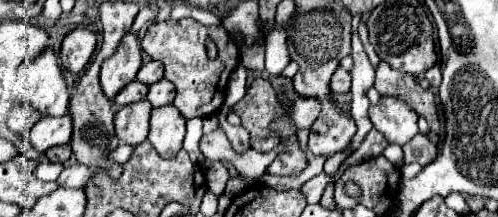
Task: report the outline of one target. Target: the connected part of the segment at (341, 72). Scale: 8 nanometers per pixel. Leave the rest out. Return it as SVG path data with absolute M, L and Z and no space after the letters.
M337 68L337 72L331 78L331 92L335 96L343 96L351 90L351 72L347 72L345 68Z

